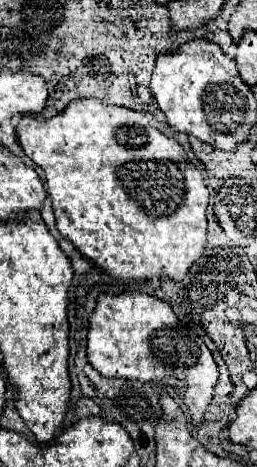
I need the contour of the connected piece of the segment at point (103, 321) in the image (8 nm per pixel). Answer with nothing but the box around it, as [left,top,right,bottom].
[86,292,218,424]

